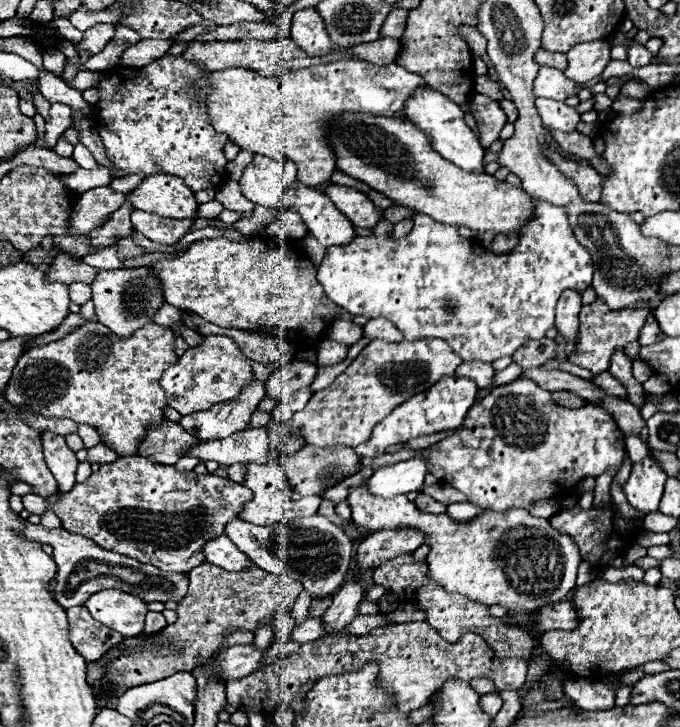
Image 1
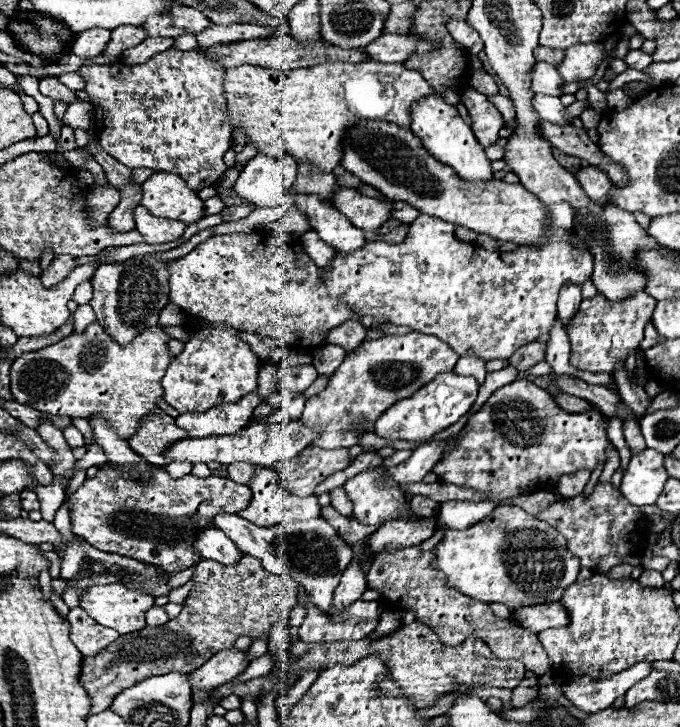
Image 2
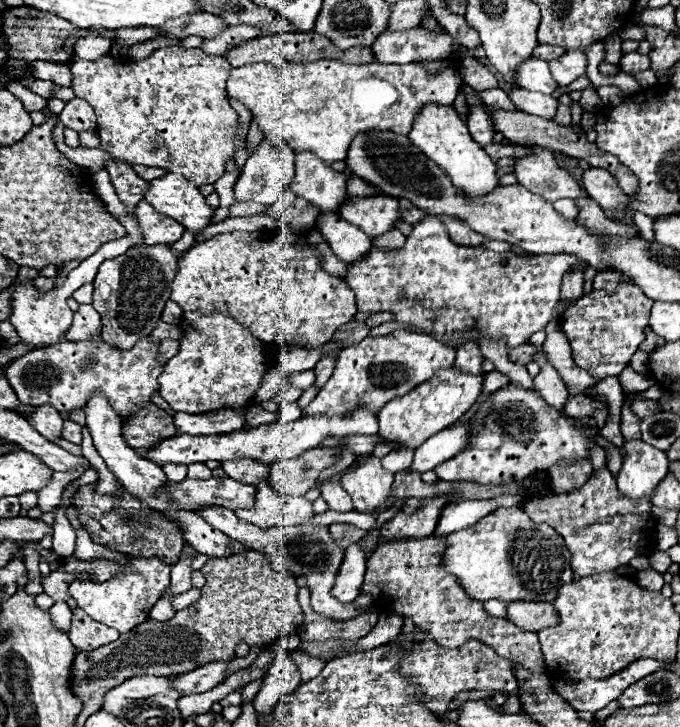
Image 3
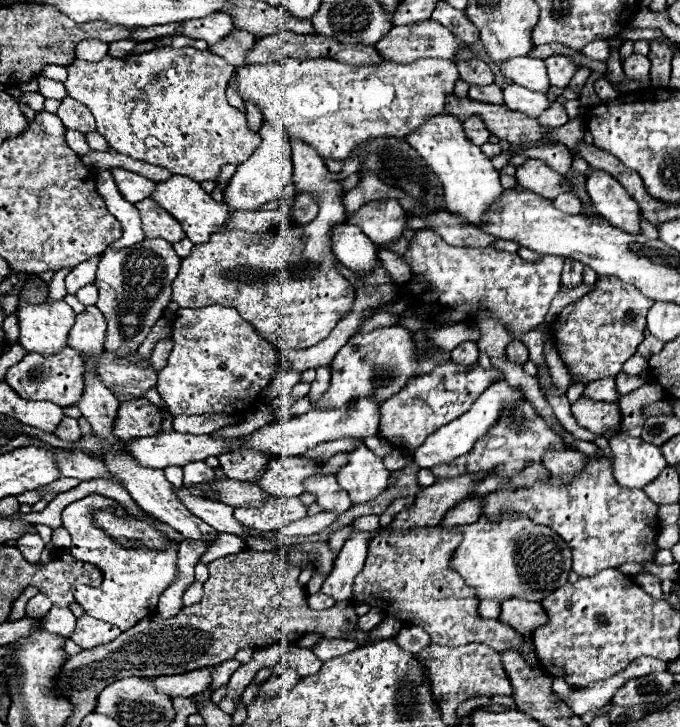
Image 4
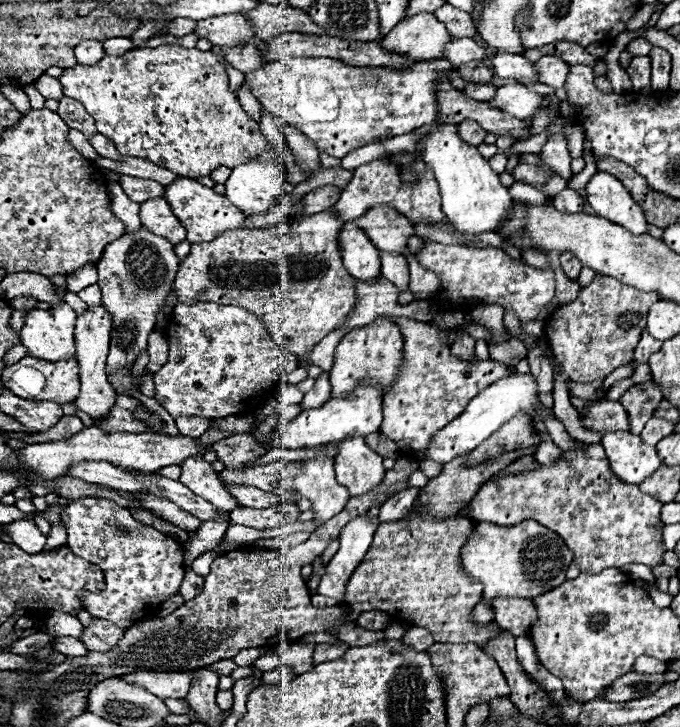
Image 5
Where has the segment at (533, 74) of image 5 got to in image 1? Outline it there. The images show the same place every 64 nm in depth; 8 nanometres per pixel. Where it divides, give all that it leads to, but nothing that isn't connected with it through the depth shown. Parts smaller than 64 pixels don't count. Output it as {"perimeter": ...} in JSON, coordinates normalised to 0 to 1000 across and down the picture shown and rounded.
{"perimeter":[[[794,91],[794,99],[785,110],[785,129],[791,135],[812,135],[821,140],[847,132],[856,121],[847,113],[835,113],[824,96],[812,96],[806,91]]]}

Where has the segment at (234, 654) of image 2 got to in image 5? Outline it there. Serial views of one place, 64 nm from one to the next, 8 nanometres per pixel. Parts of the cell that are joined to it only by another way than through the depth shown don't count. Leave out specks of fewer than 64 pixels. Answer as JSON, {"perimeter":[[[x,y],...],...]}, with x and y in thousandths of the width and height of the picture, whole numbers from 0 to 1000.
{"perimeter":[[[206,924],[179,933],[221,949],[235,960],[274,960],[285,938],[285,924]]]}

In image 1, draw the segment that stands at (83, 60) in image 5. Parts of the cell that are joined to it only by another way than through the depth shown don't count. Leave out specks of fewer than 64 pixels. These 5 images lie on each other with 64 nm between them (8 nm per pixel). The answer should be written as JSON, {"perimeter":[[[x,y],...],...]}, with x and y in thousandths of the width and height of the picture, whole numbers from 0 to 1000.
{"perimeter":[[[135,36],[124,44],[118,63],[135,74],[144,74],[165,55],[168,41],[171,41],[171,36]]]}

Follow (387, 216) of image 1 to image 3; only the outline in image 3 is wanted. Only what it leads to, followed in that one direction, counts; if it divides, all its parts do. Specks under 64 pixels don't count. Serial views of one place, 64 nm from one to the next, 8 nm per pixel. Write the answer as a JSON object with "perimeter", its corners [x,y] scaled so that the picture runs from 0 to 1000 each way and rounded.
{"perimeter":[[[585,275],[585,278],[588,278],[588,300],[600,308],[609,309],[618,300],[629,297],[629,292],[612,286],[612,283],[609,283],[606,278],[600,278],[600,275]]]}

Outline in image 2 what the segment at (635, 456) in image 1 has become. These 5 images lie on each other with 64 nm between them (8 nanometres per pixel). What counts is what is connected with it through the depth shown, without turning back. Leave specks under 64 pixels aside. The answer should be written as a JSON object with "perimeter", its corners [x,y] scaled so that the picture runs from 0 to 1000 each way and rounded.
{"perimeter":[[[932,578],[918,580],[918,600],[921,600],[921,611],[926,613],[929,624],[941,624],[941,619],[950,616],[950,608],[941,597],[941,586]]]}

